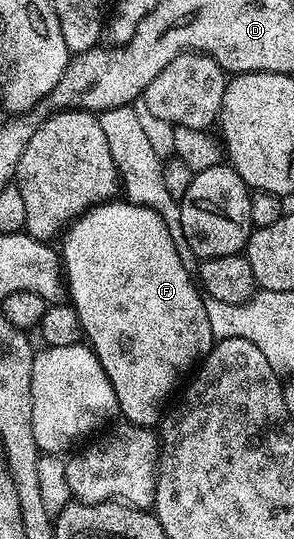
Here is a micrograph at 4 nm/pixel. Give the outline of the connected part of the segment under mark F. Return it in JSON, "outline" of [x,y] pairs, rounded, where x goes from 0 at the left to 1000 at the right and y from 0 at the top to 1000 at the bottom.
{"outline":[[[374,373],[344,377],[330,384],[306,384],[248,408],[204,438],[201,482],[214,497],[214,525],[228,534],[231,560],[262,577],[286,627],[296,631],[299,642],[313,644],[316,653],[337,662],[337,670],[378,707],[398,738],[408,776],[425,776],[415,779],[456,792],[520,796],[537,790],[554,770],[554,761],[548,763],[548,755],[534,748],[554,746],[585,729],[588,716],[612,707],[616,696],[639,698],[680,675],[684,668],[711,657],[711,649],[724,646],[731,631],[718,618],[718,603],[704,596],[701,557],[690,553],[646,497],[629,495],[622,484],[609,484],[609,469],[595,469],[595,453],[582,449],[582,432],[568,432],[568,417],[554,417],[554,403],[541,403],[541,395],[527,395],[514,388],[435,373],[398,375]]]}

